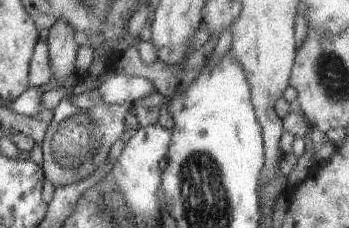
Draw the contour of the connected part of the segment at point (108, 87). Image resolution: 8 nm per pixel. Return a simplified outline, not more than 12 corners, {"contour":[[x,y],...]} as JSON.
{"contour":[[111,73],[96,91],[104,103],[118,105],[156,91],[143,76]]}

